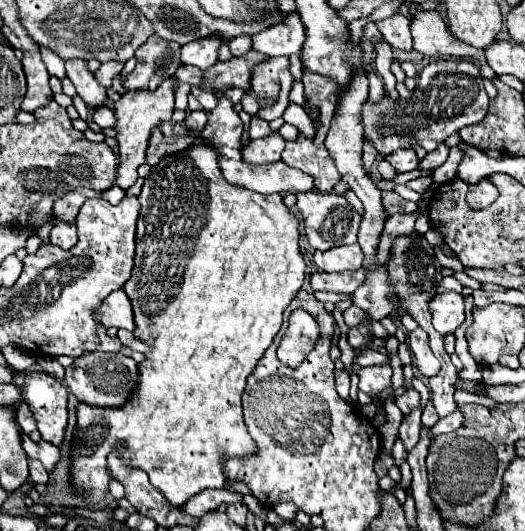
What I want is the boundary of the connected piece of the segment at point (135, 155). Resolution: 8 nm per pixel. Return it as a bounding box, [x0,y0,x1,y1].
[115,78,175,190]

